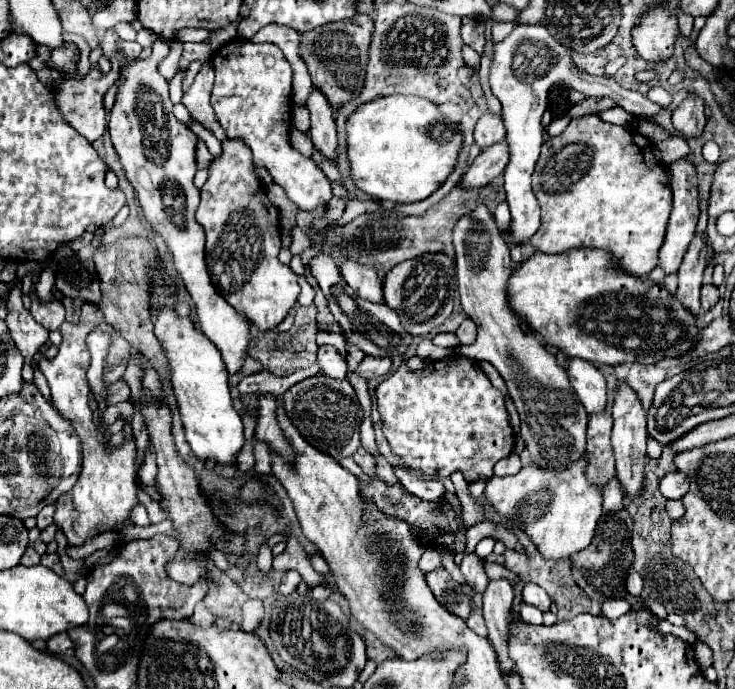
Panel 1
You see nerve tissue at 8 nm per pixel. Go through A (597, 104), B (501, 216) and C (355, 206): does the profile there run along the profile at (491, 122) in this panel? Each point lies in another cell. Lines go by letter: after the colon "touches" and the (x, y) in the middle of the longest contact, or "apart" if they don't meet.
A: apart
B: apart
C: apart

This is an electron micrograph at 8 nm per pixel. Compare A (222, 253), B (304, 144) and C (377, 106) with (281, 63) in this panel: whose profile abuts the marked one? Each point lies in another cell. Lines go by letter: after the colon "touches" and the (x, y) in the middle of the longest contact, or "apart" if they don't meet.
A: touches (246, 148)
B: touches (294, 147)
C: apart

